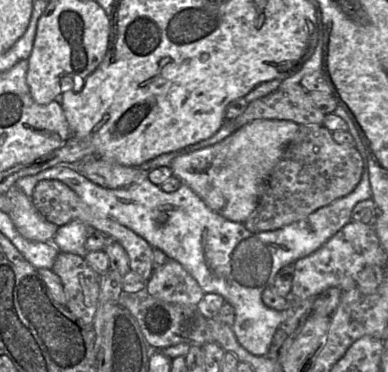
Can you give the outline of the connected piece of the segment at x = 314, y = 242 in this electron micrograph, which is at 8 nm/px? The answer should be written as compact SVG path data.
M337 106L334 114L341 117L348 126L348 131L354 139L354 145L361 155L363 161L363 173L361 180L356 188L348 195L338 198L331 204L323 206L306 218L291 223L287 226L276 230L262 231L258 233L250 232L243 223L230 221L220 214L212 211L203 200L185 183L182 183L179 189L172 193L163 191L160 186L153 184L148 173L155 168L168 166L178 155L195 151L201 148L212 146L221 142L233 132L236 126L233 119L225 120L222 127L210 138L195 143L181 151L161 154L145 163L138 168L144 171L145 177L127 187L119 189L108 189L93 183L81 173L73 169L73 164L59 164L44 170L36 175L26 176L16 182L16 186L29 198L32 197L35 186L42 180L58 180L73 190L81 200L87 204L93 212L99 212L100 216L116 220L118 223L131 229L133 232L144 238L153 248L162 250L168 259L179 262L198 282L199 286L206 293L215 293L221 295L227 303L230 303L235 310L235 321L232 326L233 333L239 344L254 356L267 356L272 344L274 335L284 320L284 313L267 307L262 301L262 293L272 286L276 274L285 266L294 264L297 260L311 255L322 247L332 236L341 230L352 220L352 210L354 206L363 200L372 197L368 172L368 157L365 147L359 137L359 134L344 108Z

